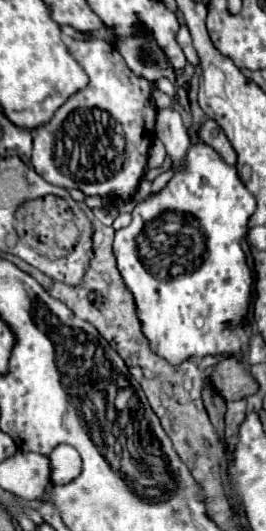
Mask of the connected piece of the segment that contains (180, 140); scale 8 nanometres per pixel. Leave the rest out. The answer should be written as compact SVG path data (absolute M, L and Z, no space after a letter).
M165 107L157 111L157 123L155 123L155 137L163 141L167 147L167 153L173 159L173 167L179 167L185 163L185 153L191 145L187 127L183 125L181 115L173 107Z

